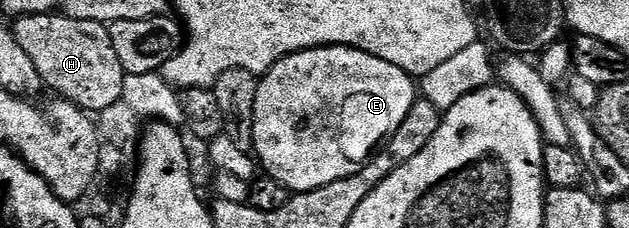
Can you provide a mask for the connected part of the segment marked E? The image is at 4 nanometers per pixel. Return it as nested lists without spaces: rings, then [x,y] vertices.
[[[315,47],[309,51],[299,51],[297,55],[288,55],[282,61],[273,65],[269,71],[265,71],[258,82],[258,93],[254,97],[254,113],[252,114],[254,121],[252,147],[254,148],[255,158],[267,178],[286,185],[288,190],[293,193],[313,191],[319,187],[330,185],[334,181],[342,181],[346,177],[357,175],[361,167],[373,158],[377,148],[389,137],[396,134],[396,130],[406,121],[406,117],[417,98],[418,87],[413,76],[407,75],[402,69],[398,69],[398,65],[390,65],[390,61],[382,61],[365,51],[359,51],[353,47]]]

